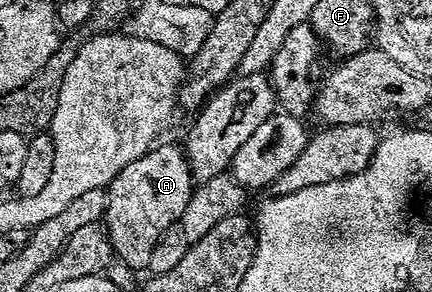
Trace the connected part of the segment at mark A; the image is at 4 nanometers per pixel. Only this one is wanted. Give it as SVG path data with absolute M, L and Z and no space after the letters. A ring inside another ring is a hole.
M160 145L127 163L107 186L103 228L113 245L116 260L127 263L134 271L148 270L155 243L180 222L195 188L184 148Z

